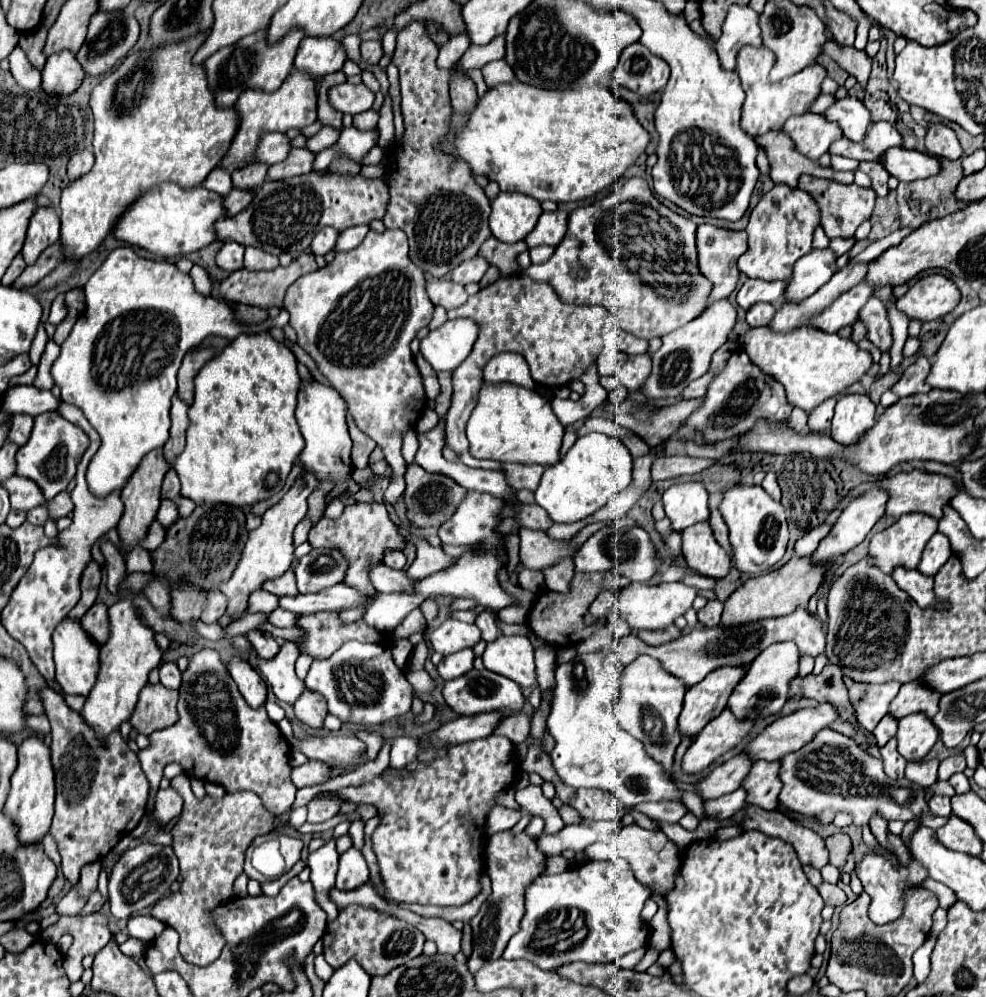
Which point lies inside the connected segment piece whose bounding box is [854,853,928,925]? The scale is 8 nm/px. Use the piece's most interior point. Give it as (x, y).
(885, 882)

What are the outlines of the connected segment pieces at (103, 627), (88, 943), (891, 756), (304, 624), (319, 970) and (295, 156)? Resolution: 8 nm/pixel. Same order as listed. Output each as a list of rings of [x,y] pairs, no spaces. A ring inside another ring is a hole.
[[[96,603],[86,617],[82,617],[82,629],[94,643],[104,645],[108,637],[108,607],[104,603]]]
[[[94,913],[90,917],[60,917],[42,933],[42,939],[58,943],[64,933],[74,937],[74,943],[64,957],[64,969],[70,981],[78,981],[84,971],[82,959],[86,955],[96,955],[110,941],[108,919],[102,913]]]
[[[890,739],[888,745],[884,745],[880,749],[880,755],[882,755],[882,763],[884,763],[884,773],[890,779],[902,779],[906,761],[902,761],[902,757],[898,757],[898,751],[894,749],[894,739]]]
[[[330,611],[300,615],[296,627],[304,631],[304,637],[300,637],[294,643],[298,645],[298,651],[302,655],[310,655],[312,659],[328,659],[338,647],[342,647],[350,639],[362,643],[372,641],[376,645],[390,643],[390,637],[386,637],[386,633],[368,627],[368,623],[364,621],[344,623],[338,617],[338,613],[330,613]]]
[[[318,955],[314,963],[316,963],[316,975],[318,975],[322,981],[328,981],[328,979],[332,977],[334,969],[330,969],[330,965],[324,963],[324,957],[322,957],[322,955]]]
[[[292,149],[282,163],[268,167],[268,179],[270,181],[282,181],[282,179],[310,173],[312,161],[314,161],[314,153],[310,153],[308,149]]]

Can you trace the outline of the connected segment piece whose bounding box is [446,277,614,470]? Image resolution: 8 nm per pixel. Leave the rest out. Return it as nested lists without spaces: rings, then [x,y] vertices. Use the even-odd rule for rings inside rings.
[[[500,277],[496,283],[480,289],[462,307],[450,309],[448,317],[468,317],[478,323],[478,339],[468,359],[452,373],[452,403],[446,413],[446,443],[458,453],[464,465],[488,470],[502,469],[502,463],[478,460],[469,453],[469,442],[464,433],[466,424],[482,389],[482,369],[498,353],[520,353],[528,365],[532,379],[544,387],[564,387],[578,379],[586,365],[596,361],[604,345],[604,331],[614,327],[614,319],[602,307],[574,309],[574,305],[562,305],[558,295],[546,283],[530,281],[530,277]]]

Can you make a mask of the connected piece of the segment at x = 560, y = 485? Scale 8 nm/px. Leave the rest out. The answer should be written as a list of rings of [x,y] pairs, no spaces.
[[[588,433],[588,435],[578,437],[578,441],[568,449],[566,457],[558,465],[548,467],[544,471],[542,481],[538,489],[534,491],[534,501],[548,513],[548,517],[554,523],[574,523],[602,509],[616,493],[624,491],[630,483],[632,483],[632,457],[628,449],[616,437],[608,437],[604,433]]]

